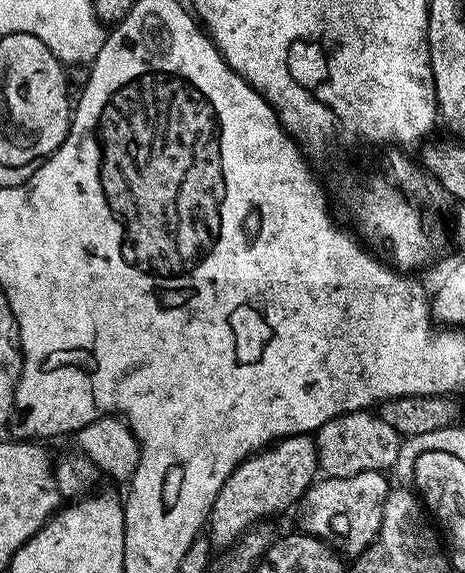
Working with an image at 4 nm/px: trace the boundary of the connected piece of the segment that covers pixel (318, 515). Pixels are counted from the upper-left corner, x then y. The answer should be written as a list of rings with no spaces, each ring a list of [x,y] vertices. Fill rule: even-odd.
[[[361,472],[348,478],[326,476],[319,479],[316,484],[318,496],[310,494],[304,500],[306,513],[302,516],[302,524],[306,528],[303,529],[330,545],[343,557],[359,556],[378,536],[384,502],[392,487],[391,481],[386,481],[386,478],[380,472]]]

